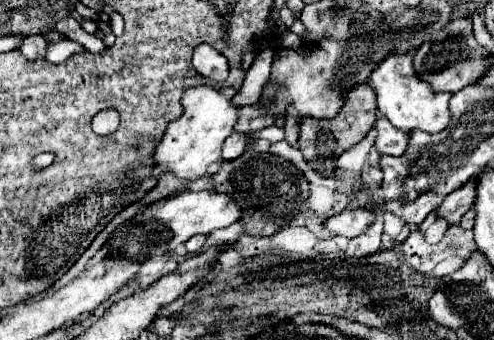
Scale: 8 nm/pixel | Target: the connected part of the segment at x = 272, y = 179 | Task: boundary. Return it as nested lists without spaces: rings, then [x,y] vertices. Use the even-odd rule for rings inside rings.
[[[247,149],[245,155],[235,161],[219,163],[219,169],[213,173],[213,181],[213,191],[239,199],[239,205],[243,207],[239,223],[243,225],[245,235],[259,235],[265,225],[285,225],[309,199],[309,181],[291,161],[277,155],[259,153],[255,149]]]

